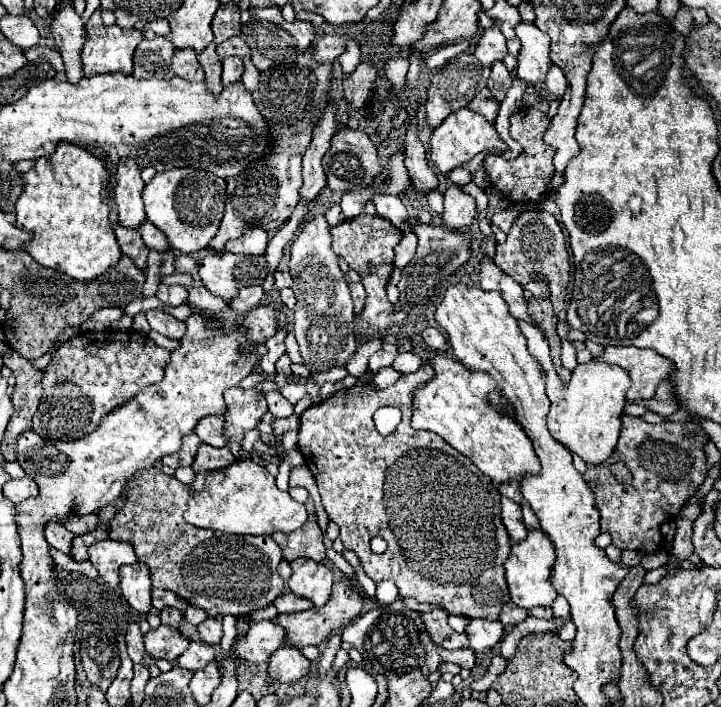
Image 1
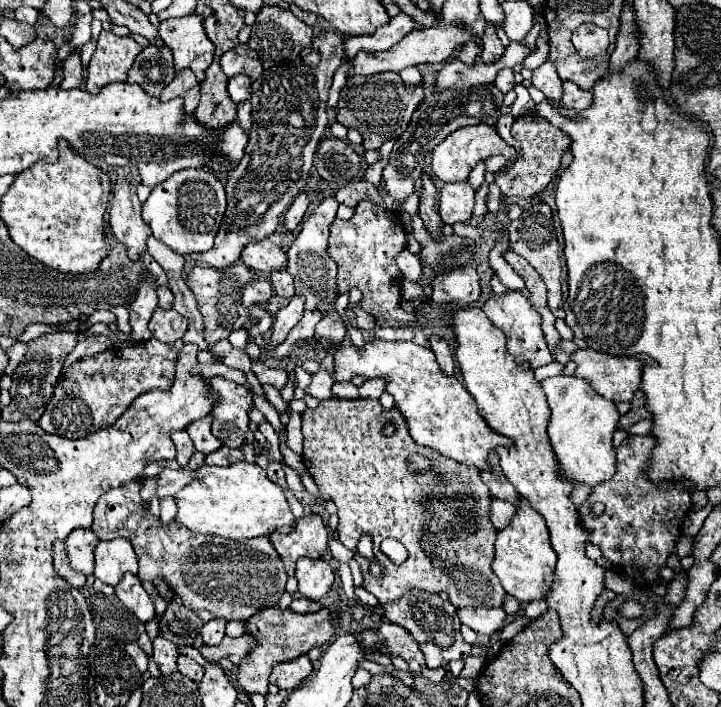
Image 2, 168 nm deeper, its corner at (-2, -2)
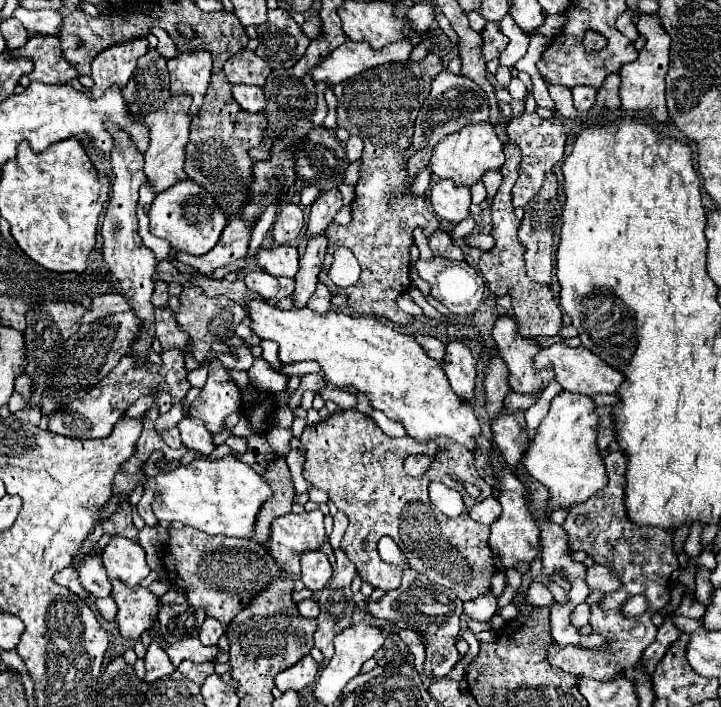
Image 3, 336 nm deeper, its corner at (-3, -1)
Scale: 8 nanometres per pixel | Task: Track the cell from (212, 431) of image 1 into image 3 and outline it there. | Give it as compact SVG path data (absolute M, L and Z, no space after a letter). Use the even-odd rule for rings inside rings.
M184 417L178 425L180 429L180 435L182 435L182 443L188 447L188 449L194 449L194 451L200 451L202 455L210 455L216 445L212 441L212 433L208 433L208 429L204 427L202 421L196 421L194 417Z

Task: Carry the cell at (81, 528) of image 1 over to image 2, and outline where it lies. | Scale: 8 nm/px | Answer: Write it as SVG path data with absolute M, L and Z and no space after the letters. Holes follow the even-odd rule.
M75 530L67 540L67 556L71 562L71 568L89 576L93 574L93 550L97 546L97 538L93 536L93 532L87 530Z

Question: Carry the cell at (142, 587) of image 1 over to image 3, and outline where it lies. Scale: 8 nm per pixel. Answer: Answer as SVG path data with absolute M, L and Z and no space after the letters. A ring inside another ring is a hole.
M112 581L112 597L118 605L120 633L128 639L138 639L150 629L152 619L158 615L158 597L144 587L128 587L122 581Z

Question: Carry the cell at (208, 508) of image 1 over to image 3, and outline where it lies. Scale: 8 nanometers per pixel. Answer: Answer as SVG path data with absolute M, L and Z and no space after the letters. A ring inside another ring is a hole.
M234 455L222 459L194 459L186 467L178 467L170 473L156 475L156 499L152 509L158 521L190 525L208 535L226 537L252 537L256 529L256 517L264 501L272 497L270 485L244 461Z

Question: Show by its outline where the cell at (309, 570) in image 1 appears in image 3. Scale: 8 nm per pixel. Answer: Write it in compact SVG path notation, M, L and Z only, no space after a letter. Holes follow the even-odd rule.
M308 551L300 557L302 563L302 583L310 591L320 591L332 577L332 565L322 551Z

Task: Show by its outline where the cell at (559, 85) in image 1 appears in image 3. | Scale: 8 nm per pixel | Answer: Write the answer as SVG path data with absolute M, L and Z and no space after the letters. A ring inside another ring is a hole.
M578 85L578 87L572 87L572 95L574 95L574 107L580 111L580 113L588 113L594 103L596 103L596 89L594 87L586 87L586 85Z

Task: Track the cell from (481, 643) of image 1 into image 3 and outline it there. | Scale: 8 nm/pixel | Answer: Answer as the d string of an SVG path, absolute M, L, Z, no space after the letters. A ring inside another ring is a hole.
M490 593L486 595L480 595L478 599L472 599L472 601L466 601L464 603L464 613L466 617L474 619L474 621L490 621L492 615L496 613L496 597Z

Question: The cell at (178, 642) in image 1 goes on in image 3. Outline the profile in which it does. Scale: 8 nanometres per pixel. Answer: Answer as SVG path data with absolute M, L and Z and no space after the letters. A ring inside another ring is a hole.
M152 641L150 647L148 647L148 653L144 657L146 661L146 683L154 683L156 679L160 677L166 677L166 675L172 675L174 673L174 665L168 657L168 653L160 647L158 641Z

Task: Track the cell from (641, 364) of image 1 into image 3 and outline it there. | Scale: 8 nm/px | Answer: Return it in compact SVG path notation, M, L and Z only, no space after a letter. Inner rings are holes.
M556 343L556 345L550 345L546 349L542 349L538 355L536 355L536 367L542 369L542 367L554 367L554 373L556 373L556 381L566 389L566 391L572 391L572 393L582 393L582 395L598 395L598 393L618 393L618 387L624 383L624 375L606 365L600 357L596 357L594 353L590 353L586 347L568 347L564 343Z

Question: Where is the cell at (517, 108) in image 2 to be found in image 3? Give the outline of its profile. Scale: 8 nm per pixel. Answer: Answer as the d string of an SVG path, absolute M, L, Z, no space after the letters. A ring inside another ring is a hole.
M514 77L512 79L512 83L508 85L508 91L510 91L510 97L514 99L514 101L524 101L526 99L526 85L518 79L518 77Z

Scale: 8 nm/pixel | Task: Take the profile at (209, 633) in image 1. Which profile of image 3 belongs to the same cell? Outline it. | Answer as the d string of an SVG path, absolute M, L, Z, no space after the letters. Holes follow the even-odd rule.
M206 617L206 621L202 623L202 629L200 629L200 641L204 645L216 645L220 635L224 633L224 627L220 625L220 621L216 621L214 617Z

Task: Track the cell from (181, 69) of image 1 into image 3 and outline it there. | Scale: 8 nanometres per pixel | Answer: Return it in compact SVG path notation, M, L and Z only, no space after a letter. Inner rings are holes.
M188 95L170 97L156 113L148 113L146 117L146 125L150 129L150 147L144 153L144 159L146 159L144 173L148 183L154 185L156 193L172 187L180 179L186 179L184 157L186 157L186 143L188 143L190 121L192 121L192 117L188 117L190 105L192 105L192 99Z

